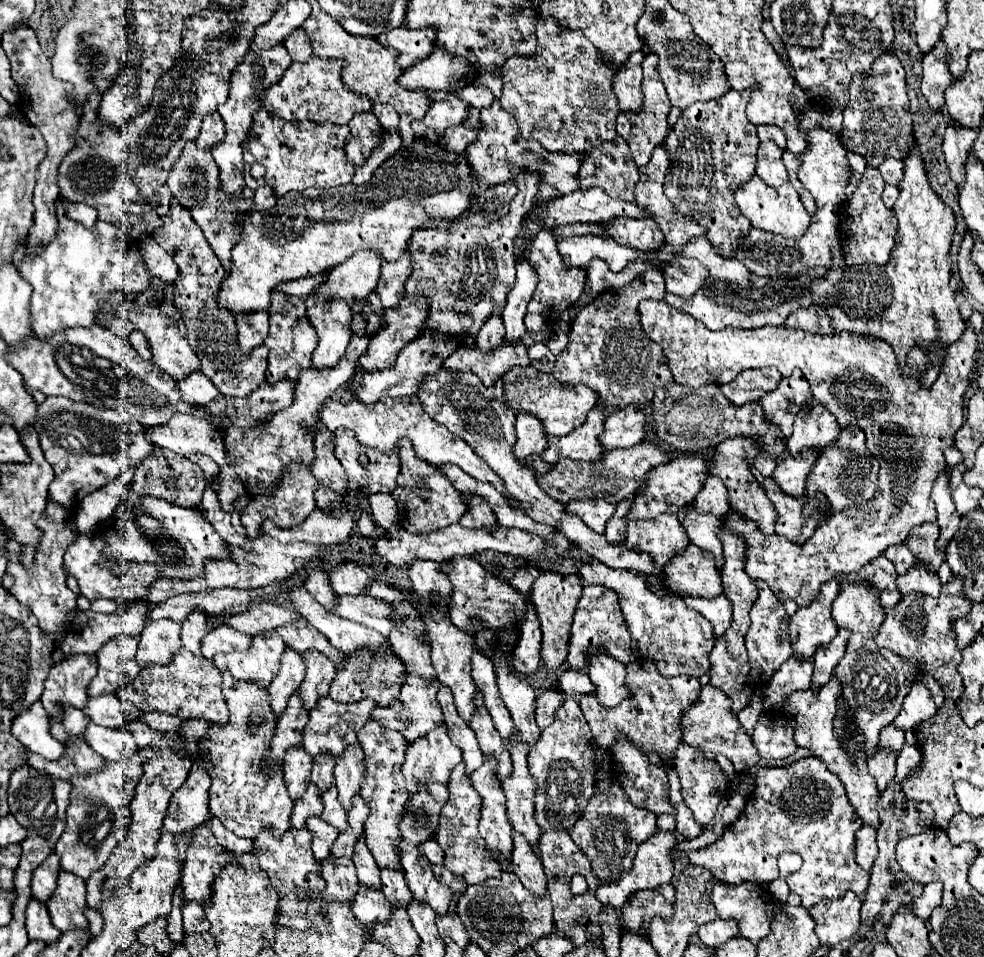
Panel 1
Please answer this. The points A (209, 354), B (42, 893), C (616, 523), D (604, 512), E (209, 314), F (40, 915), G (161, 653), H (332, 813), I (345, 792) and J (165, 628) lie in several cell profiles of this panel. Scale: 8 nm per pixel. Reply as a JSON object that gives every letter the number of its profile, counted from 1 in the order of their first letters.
{"A":1,"B":2,"C":3,"D":4,"E":1,"F":5,"G":6,"H":7,"I":8,"J":6}

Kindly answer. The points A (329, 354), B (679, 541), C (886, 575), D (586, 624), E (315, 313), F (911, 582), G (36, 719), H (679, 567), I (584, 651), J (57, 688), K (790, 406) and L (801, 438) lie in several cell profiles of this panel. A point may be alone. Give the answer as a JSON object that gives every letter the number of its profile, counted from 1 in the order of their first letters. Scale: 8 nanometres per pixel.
{"A":1,"B":2,"C":3,"D":4,"E":1,"F":5,"G":6,"H":7,"I":4,"J":8,"K":9,"L":10}

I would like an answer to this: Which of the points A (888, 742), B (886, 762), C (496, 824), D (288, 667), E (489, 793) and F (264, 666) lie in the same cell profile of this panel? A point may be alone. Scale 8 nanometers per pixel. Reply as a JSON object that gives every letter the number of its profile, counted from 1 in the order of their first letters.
{"A":1,"B":2,"C":3,"D":4,"E":3,"F":5}

